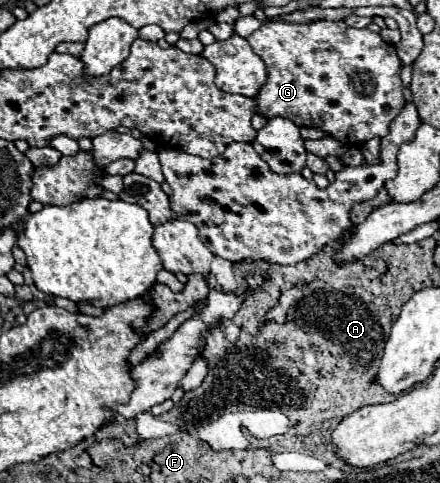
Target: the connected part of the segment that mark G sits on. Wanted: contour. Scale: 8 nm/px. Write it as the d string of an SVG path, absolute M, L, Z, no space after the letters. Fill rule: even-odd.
M314 21L306 25L264 23L248 37L248 43L268 69L268 79L254 97L256 113L266 119L284 117L298 127L318 127L346 147L360 147L372 137L386 137L392 119L406 103L400 81L402 61L396 55L396 47L368 29L346 27L344 21Z

